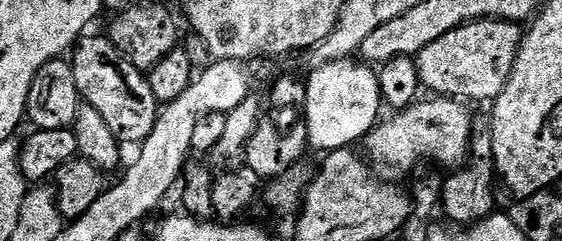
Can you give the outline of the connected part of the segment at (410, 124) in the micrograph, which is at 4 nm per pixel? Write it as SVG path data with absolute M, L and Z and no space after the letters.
M455 98L428 99L432 100L421 99L392 114L388 121L378 123L366 137L367 155L372 155L378 163L388 168L397 168L400 172L418 167L420 160L437 164L440 168L452 168L448 170L459 169L469 159L474 144L474 116L468 113L467 103Z

